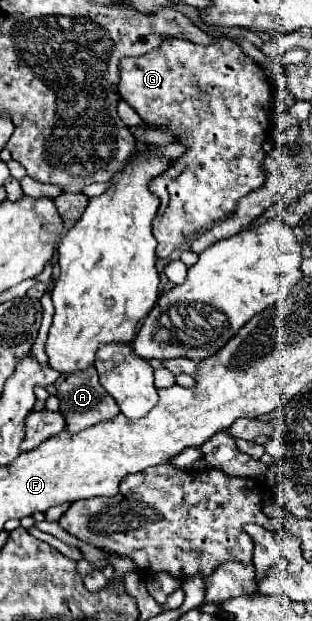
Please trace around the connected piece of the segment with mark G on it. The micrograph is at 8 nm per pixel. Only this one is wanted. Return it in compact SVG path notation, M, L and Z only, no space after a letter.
M165 38L155 50L143 56L125 56L119 64L117 90L121 100L135 108L145 124L179 134L179 142L187 146L187 154L175 160L167 172L149 184L149 190L161 200L153 220L157 256L167 258L185 240L193 238L197 230L207 230L211 224L229 218L237 202L265 182L265 172L261 168L265 152L261 150L261 144L273 130L273 116L279 112L279 104L275 102L267 74L227 38L217 38L209 46L199 46L185 38Z

